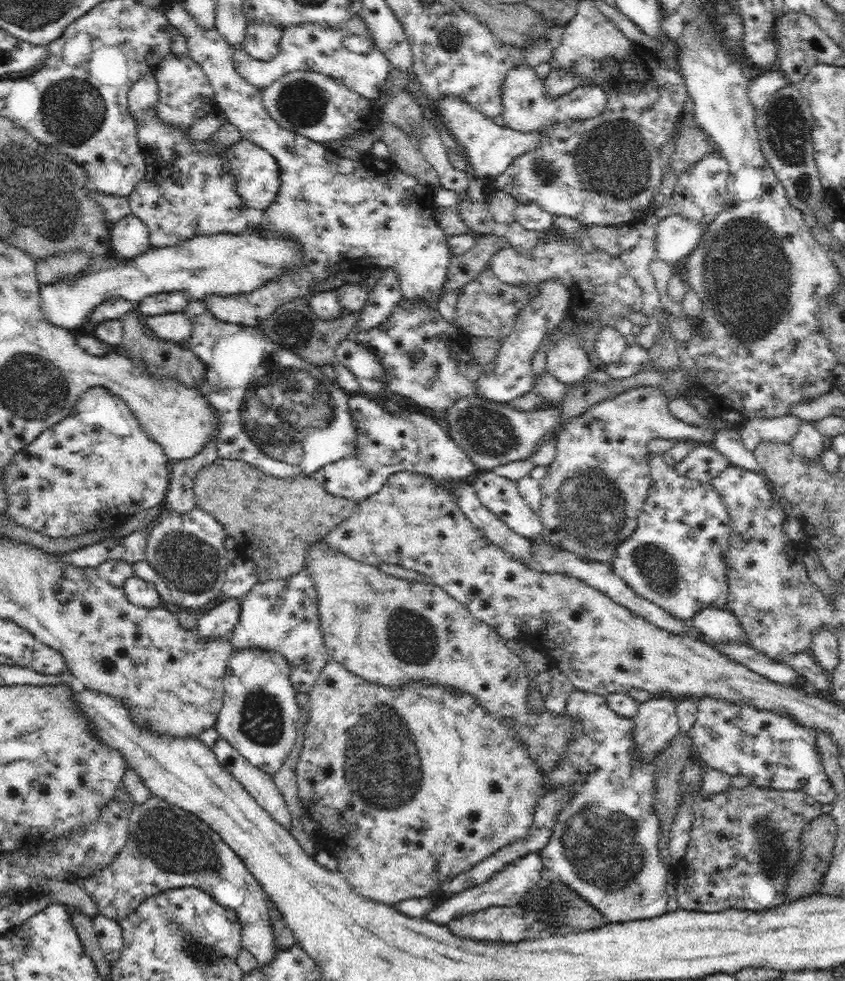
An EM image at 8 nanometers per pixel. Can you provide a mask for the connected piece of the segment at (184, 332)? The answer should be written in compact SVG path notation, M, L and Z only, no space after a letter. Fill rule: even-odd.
M183 311L162 313L158 316L146 315L145 320L149 328L152 328L156 336L162 340L187 341L192 332L191 320Z

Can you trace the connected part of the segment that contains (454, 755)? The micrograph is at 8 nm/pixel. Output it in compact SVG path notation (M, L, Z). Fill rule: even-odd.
M330 658L309 693L309 703L311 707L307 712L303 750L296 765L298 797L303 813L308 813L318 823L315 841L322 850L336 858L338 870L356 894L389 905L408 898L427 897L434 894L442 882L456 878L458 874L470 870L503 846L511 845L528 836L536 804L548 789L543 780L544 774L530 757L528 747L517 741L513 724L509 720L496 718L495 714L480 706L471 694L418 682L396 689L380 687L346 670L339 662Z

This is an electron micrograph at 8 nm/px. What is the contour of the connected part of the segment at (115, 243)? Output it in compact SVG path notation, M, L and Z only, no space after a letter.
M134 214L114 222L110 229L112 233L110 254L113 256L132 259L152 247L147 226Z

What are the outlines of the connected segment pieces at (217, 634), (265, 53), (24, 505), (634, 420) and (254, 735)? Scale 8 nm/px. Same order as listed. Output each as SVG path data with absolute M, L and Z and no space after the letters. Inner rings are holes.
M224 598L208 614L198 615L197 634L205 640L230 636L241 616L240 599Z
M248 21L242 47L252 58L268 61L279 51L282 33L282 29L270 23Z
M96 386L78 400L68 418L44 430L34 442L17 452L6 466L2 474L8 503L5 514L16 524L52 538L68 538L87 532L108 535L110 530L138 512L165 505L171 465L162 445L140 429L140 423L127 403L107 388Z
M651 386L636 387L606 398L587 408L584 414L565 425L555 436L556 456L541 480L541 505L538 516L543 524L536 542L550 542L560 550L570 550L583 558L612 565L616 548L624 542L637 525L637 518L652 484L648 464L648 442L655 438L688 440L707 444L717 430L714 427L692 426L683 418L676 419L668 408L669 400L660 389Z
M260 648L235 650L228 661L223 680L223 705L215 722L219 736L270 775L276 774L290 756L302 713L289 675L288 661L276 652Z

